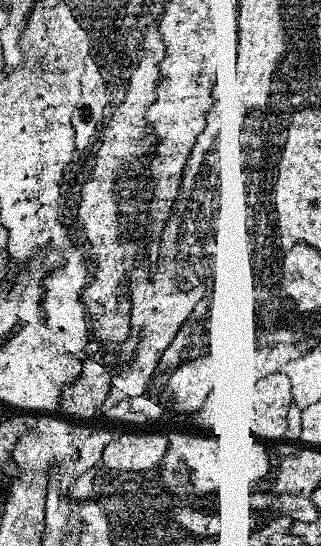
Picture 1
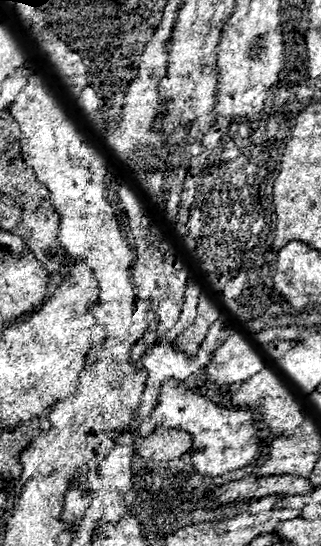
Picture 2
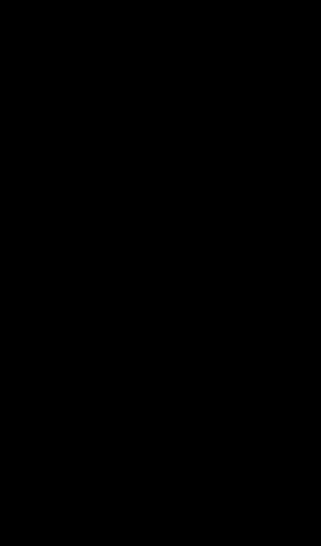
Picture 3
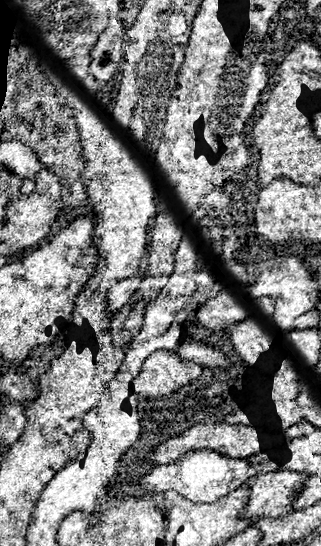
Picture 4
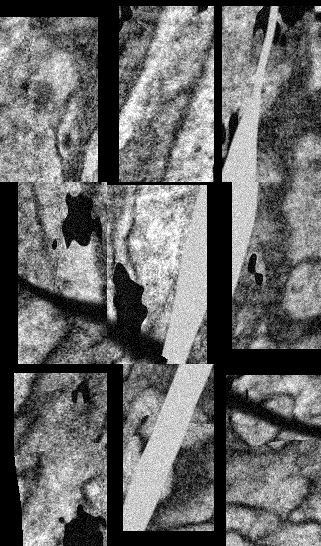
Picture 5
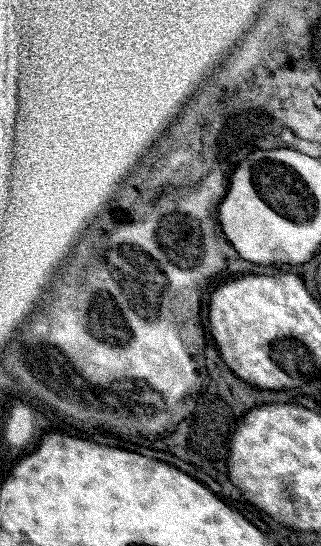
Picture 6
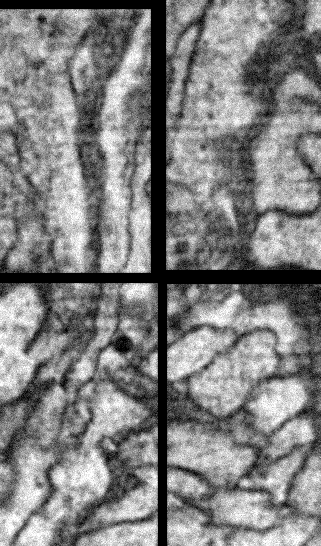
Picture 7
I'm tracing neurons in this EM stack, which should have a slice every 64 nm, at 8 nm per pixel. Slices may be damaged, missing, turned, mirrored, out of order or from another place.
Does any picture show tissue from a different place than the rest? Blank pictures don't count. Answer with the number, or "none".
6

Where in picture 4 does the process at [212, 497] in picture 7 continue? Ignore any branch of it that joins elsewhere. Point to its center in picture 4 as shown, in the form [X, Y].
[303, 454]

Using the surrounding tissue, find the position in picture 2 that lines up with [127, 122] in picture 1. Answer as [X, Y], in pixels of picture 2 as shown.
[129, 142]

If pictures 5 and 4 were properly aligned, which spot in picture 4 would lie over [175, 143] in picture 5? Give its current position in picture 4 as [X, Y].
[183, 58]

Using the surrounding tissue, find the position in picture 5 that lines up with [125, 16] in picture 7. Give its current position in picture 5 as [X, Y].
[127, 67]

